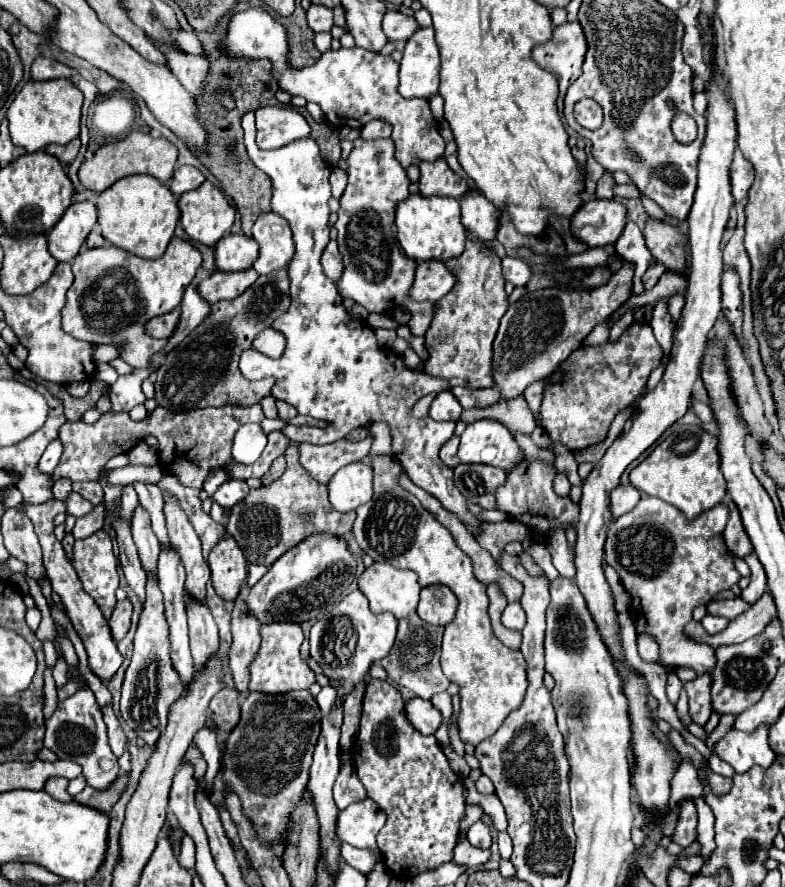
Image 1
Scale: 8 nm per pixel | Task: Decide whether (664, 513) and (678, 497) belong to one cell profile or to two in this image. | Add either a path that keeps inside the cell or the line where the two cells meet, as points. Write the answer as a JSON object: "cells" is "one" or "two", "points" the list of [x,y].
{"cells":"two","points":[[643,495],[658,497],[670,503],[673,507],[679,509],[688,520],[696,519],[700,514],[712,509],[715,505],[727,501]]}

